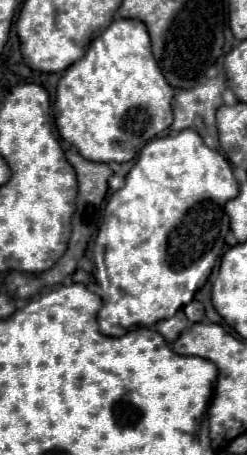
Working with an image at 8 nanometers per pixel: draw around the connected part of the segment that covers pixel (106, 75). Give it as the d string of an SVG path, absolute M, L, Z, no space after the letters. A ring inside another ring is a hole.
M115 18L107 30L89 44L85 56L63 72L55 96L55 124L61 138L71 142L83 158L93 162L127 162L133 160L151 138L171 126L171 100L173 88L153 58L147 26L137 18Z

